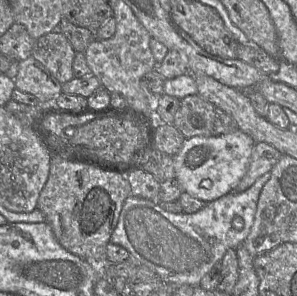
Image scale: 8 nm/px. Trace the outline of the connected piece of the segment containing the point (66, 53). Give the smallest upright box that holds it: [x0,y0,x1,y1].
[32,31,76,84]

